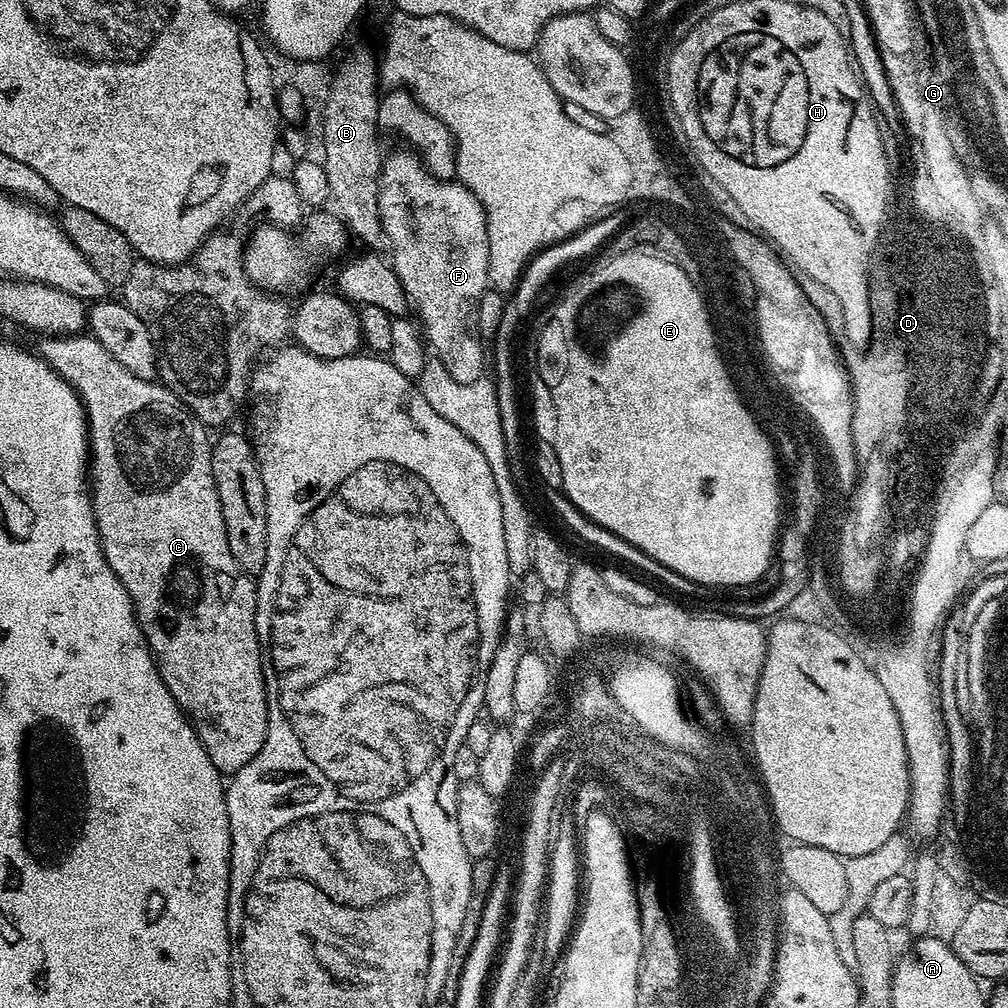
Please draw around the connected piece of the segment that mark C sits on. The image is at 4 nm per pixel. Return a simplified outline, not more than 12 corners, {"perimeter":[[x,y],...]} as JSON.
{"perimeter":[[91,334],[88,415],[106,562],[210,762],[262,750],[256,585],[209,429]]}

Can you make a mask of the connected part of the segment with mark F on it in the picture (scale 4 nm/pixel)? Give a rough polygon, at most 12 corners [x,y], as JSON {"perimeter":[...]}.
{"perimeter":[[412,150],[383,161],[390,263],[451,378],[483,377],[488,219]]}

